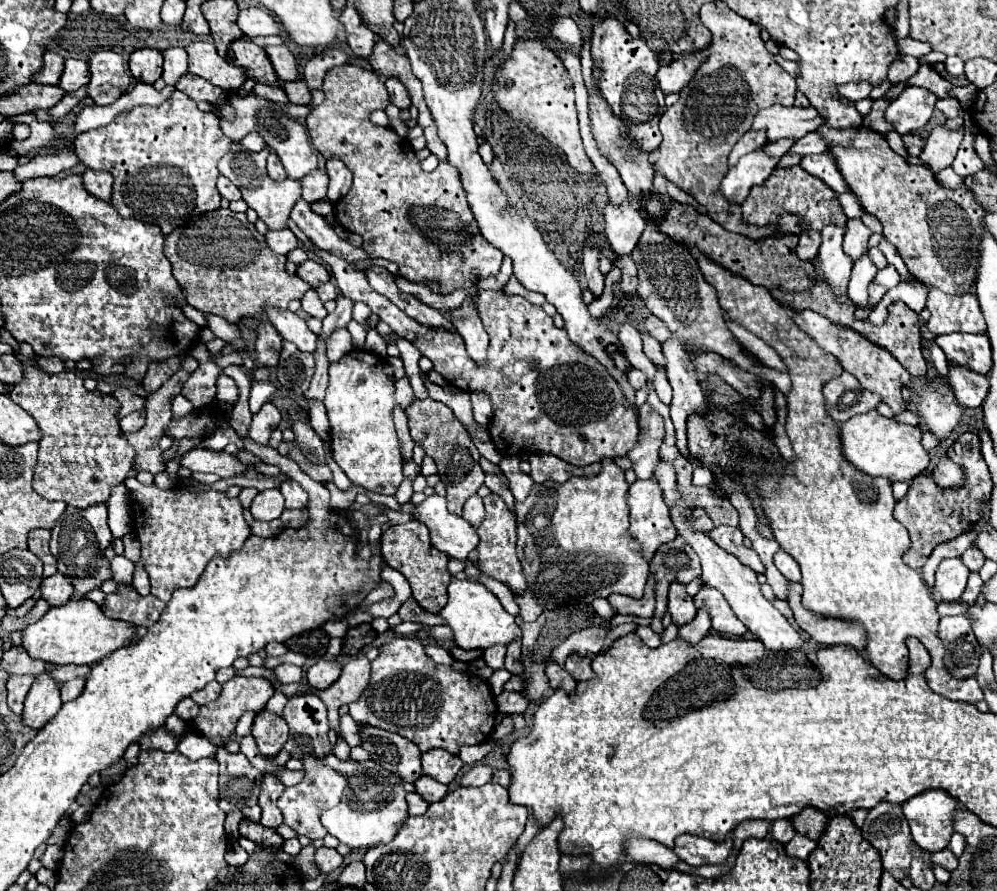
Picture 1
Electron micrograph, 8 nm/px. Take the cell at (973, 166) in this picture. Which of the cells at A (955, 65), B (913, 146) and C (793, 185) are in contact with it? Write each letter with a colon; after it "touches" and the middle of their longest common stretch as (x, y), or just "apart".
A: apart
B: apart
C: apart

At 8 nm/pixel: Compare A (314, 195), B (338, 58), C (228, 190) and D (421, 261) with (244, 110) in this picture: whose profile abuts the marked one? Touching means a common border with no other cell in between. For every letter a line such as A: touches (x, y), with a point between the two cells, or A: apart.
A: touches (308, 174)
B: apart
C: apart
D: touches (311, 140)

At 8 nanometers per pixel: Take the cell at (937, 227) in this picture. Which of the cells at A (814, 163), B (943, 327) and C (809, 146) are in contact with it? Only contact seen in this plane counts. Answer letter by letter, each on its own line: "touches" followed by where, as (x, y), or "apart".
A: touches (838, 170)
B: touches (947, 292)
C: touches (823, 139)

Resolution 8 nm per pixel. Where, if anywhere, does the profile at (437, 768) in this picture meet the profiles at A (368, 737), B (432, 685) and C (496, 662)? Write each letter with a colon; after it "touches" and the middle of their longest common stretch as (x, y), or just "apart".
A: touches (420, 762)
B: touches (441, 748)
C: apart

